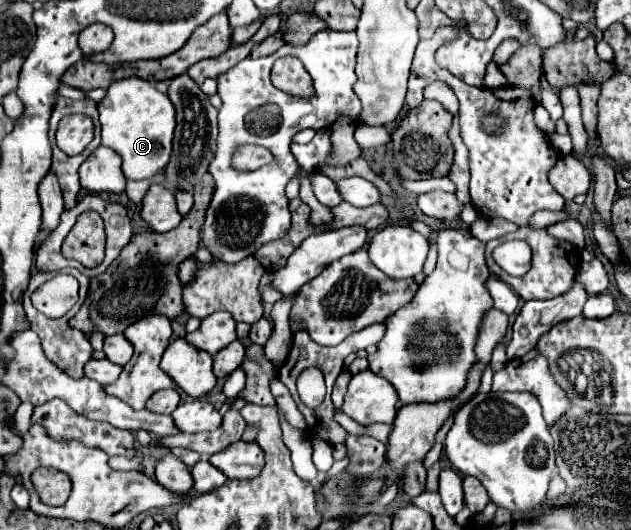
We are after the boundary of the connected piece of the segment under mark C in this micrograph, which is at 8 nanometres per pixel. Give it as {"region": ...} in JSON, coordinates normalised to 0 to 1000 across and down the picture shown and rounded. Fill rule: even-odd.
{"region":[[[197,147],[181,155],[155,196],[162,234],[162,272],[193,298],[193,325],[203,340],[228,340],[257,325],[273,291],[276,200],[269,185],[244,166],[244,155],[225,147]]]}

